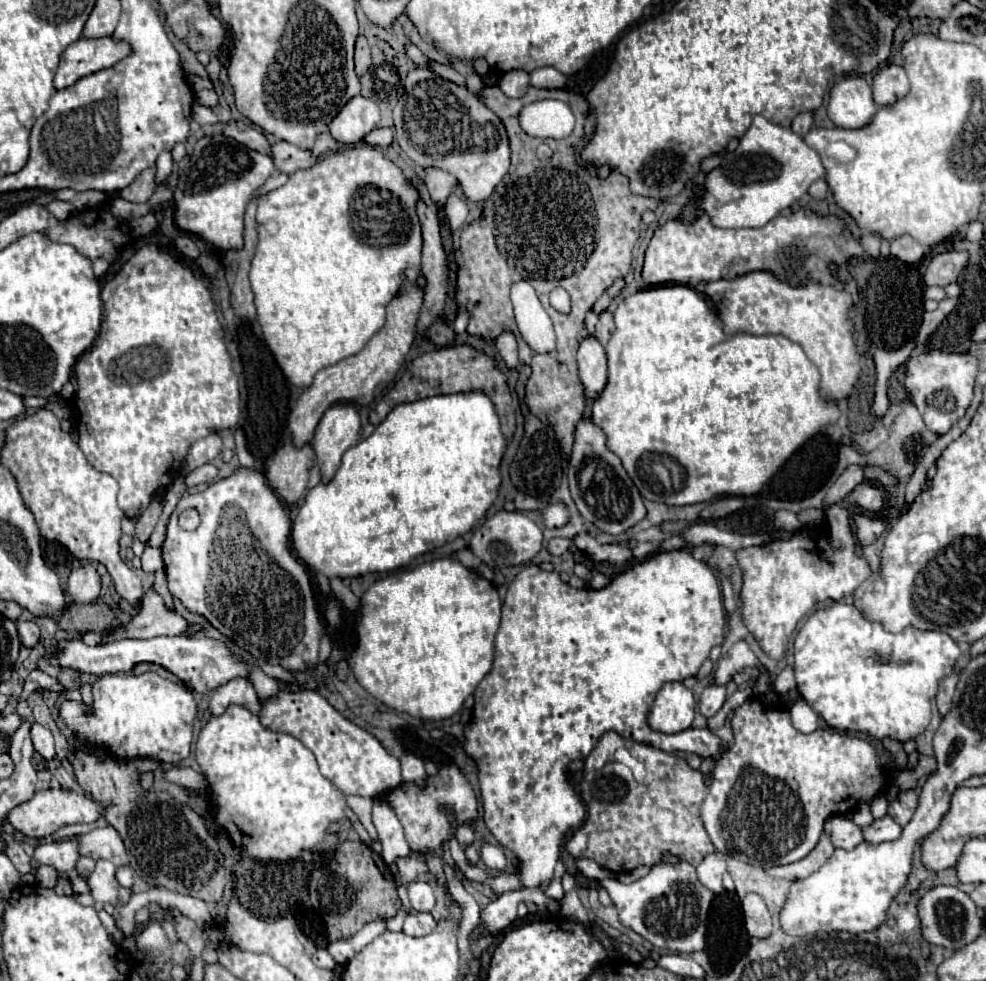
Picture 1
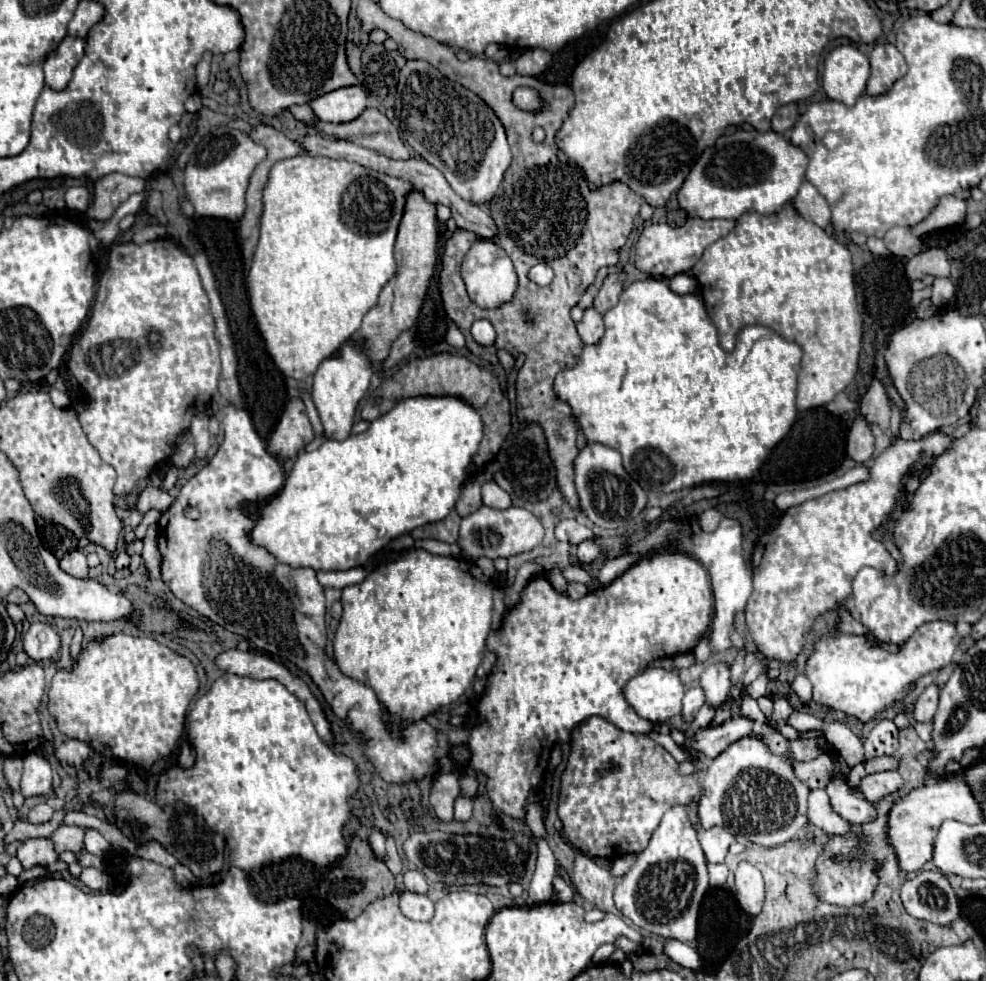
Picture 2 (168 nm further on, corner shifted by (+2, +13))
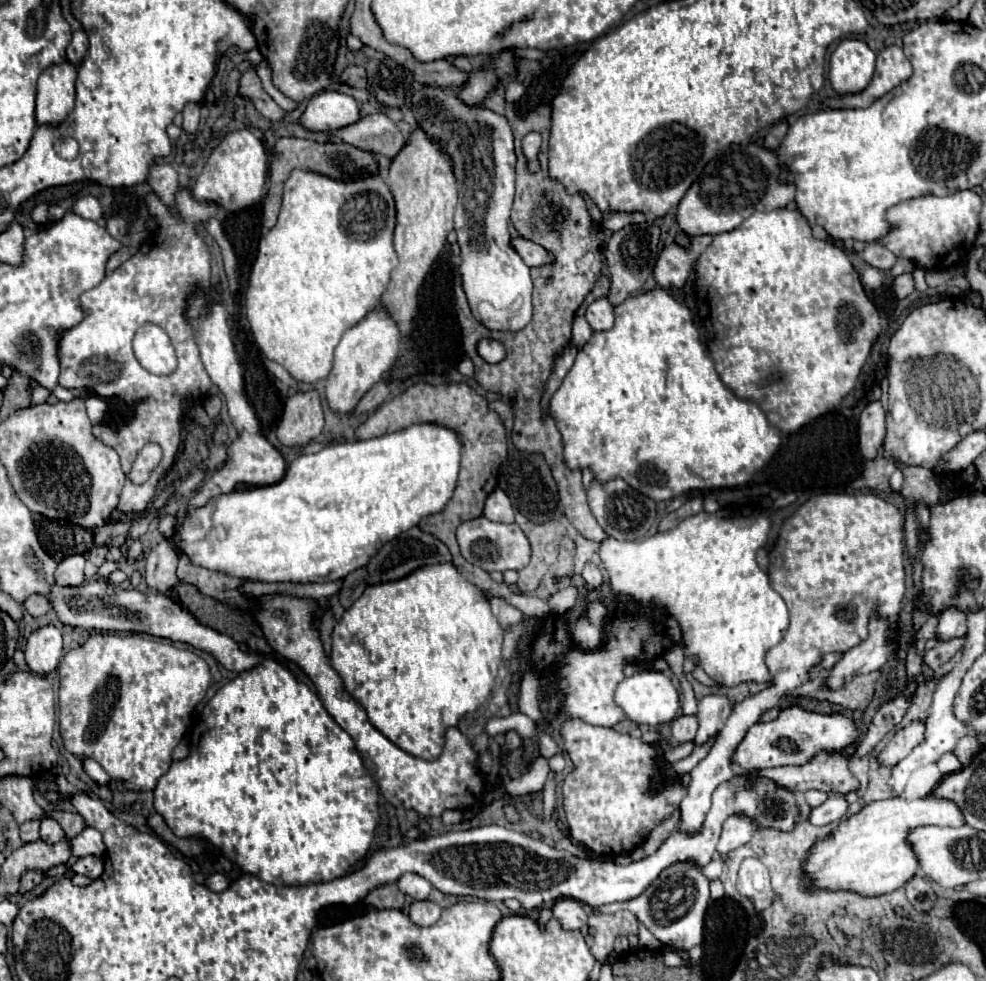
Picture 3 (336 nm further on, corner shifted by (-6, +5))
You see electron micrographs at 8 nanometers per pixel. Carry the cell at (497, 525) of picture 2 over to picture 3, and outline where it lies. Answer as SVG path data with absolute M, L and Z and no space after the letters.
M478 517L458 527L456 539L462 557L484 571L508 571L508 569L520 571L530 561L530 541L516 523L494 523L486 517Z

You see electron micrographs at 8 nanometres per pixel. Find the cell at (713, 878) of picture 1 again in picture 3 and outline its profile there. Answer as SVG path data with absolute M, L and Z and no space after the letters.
M728 817L726 823L724 823L724 831L722 831L722 837L718 841L718 847L716 847L716 853L718 855L726 855L742 845L746 845L752 837L752 833L756 831L754 823L748 819L748 817Z

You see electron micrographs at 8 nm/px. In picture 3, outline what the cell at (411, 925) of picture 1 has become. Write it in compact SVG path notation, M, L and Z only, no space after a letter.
M414 901L410 905L410 919L420 927L430 927L440 919L440 907L432 901Z

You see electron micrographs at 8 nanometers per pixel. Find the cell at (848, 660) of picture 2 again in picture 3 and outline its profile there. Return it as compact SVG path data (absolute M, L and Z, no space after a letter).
M948 609L938 617L936 639L938 641L952 641L958 637L966 637L966 613L958 609Z

